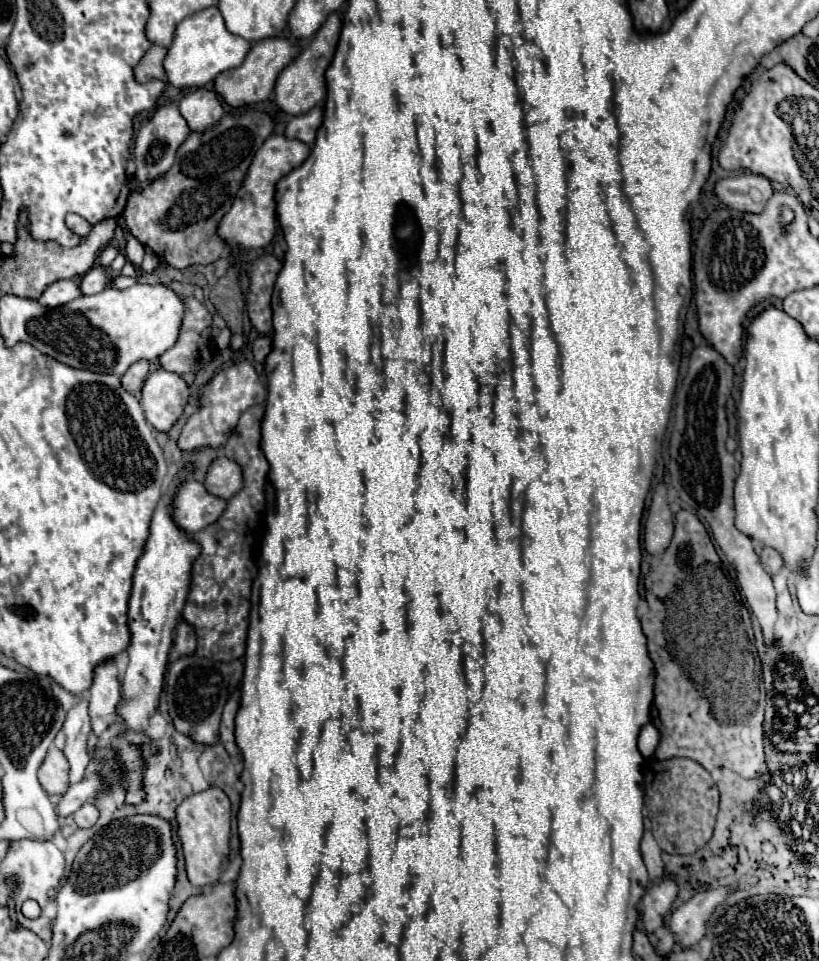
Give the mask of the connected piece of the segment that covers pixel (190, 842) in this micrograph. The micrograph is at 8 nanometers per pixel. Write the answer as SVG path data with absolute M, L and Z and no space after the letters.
M208 786L202 792L188 796L176 808L178 822L178 838L182 842L184 866L192 886L208 886L216 884L222 866L228 856L228 840L230 840L230 800L218 786Z

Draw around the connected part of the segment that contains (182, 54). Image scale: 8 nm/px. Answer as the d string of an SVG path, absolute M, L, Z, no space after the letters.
M210 6L202 12L196 12L188 18L184 18L176 26L176 34L172 40L172 46L168 48L168 54L164 58L164 72L168 84L188 90L188 88L204 88L208 86L218 74L236 68L242 64L246 52L250 50L250 42L234 36L226 30L224 20L216 6Z

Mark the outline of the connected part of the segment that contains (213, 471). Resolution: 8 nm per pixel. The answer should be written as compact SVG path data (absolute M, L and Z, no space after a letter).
M218 456L206 472L204 486L212 496L228 500L242 488L242 470L226 456Z

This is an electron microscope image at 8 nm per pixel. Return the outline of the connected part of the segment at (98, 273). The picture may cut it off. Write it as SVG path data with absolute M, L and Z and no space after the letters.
M96 266L96 268L88 270L88 272L82 276L78 288L80 288L82 296L90 296L90 294L96 294L96 292L104 290L108 284L110 284L110 276L108 276L106 268Z

